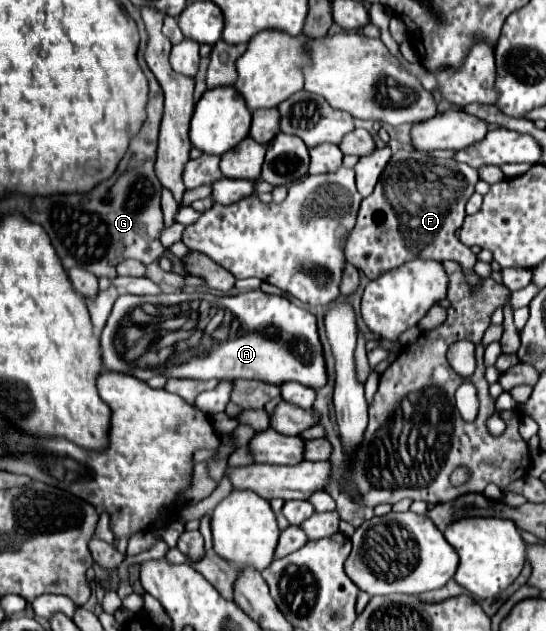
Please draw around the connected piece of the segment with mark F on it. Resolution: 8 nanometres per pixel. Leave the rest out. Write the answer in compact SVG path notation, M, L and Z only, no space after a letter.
M396 151L386 163L376 189L358 211L358 223L346 241L346 259L368 279L378 279L410 259L458 261L472 285L480 281L474 273L476 255L458 241L456 231L466 217L466 203L478 183L478 171L456 159L438 159L422 151Z

